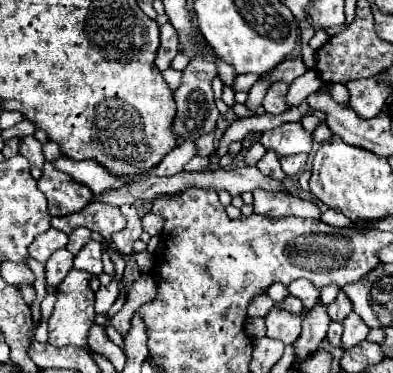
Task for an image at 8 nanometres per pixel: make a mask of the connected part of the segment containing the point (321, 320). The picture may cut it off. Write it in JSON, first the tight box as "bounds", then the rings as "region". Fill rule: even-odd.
{"bounds":[294,303,328,357],"region":[[[316,303],[312,309],[308,309],[302,317],[302,333],[294,343],[294,349],[298,351],[298,357],[306,357],[310,351],[316,351],[320,341],[326,337],[328,331],[328,311],[326,305]]]}

